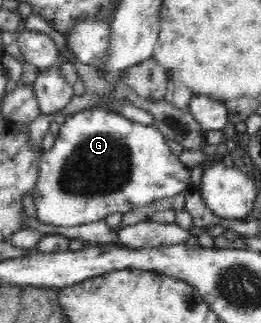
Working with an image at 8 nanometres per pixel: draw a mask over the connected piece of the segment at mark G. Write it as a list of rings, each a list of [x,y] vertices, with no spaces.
[[[98,106],[68,115],[54,145],[42,150],[38,158],[39,176],[32,189],[37,219],[54,227],[80,226],[104,220],[112,213],[123,215],[162,197],[184,192],[190,186],[190,169],[170,152],[166,140],[155,125],[132,122],[118,112],[107,112]]]

